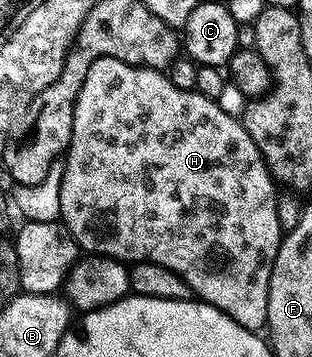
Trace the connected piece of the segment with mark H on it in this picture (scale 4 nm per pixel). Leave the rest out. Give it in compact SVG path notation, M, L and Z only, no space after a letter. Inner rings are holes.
M103 57L96 59L91 69L87 69L87 77L83 77L83 85L79 89L79 97L75 105L75 125L71 133L69 150L65 152L63 158L65 168L59 189L60 222L64 223L65 228L73 234L73 240L82 252L120 259L126 265L135 263L163 265L179 273L200 302L210 303L215 309L227 313L227 317L243 325L243 329L260 332L265 327L271 269L275 265L275 257L279 253L279 245L283 238L281 215L277 212L279 187L269 172L265 159L259 153L255 141L251 141L251 133L247 133L245 124L240 118L225 113L217 104L217 100L203 97L196 89L192 91L175 89L175 85L171 85L169 76L164 70L155 67L136 67L115 57Z

